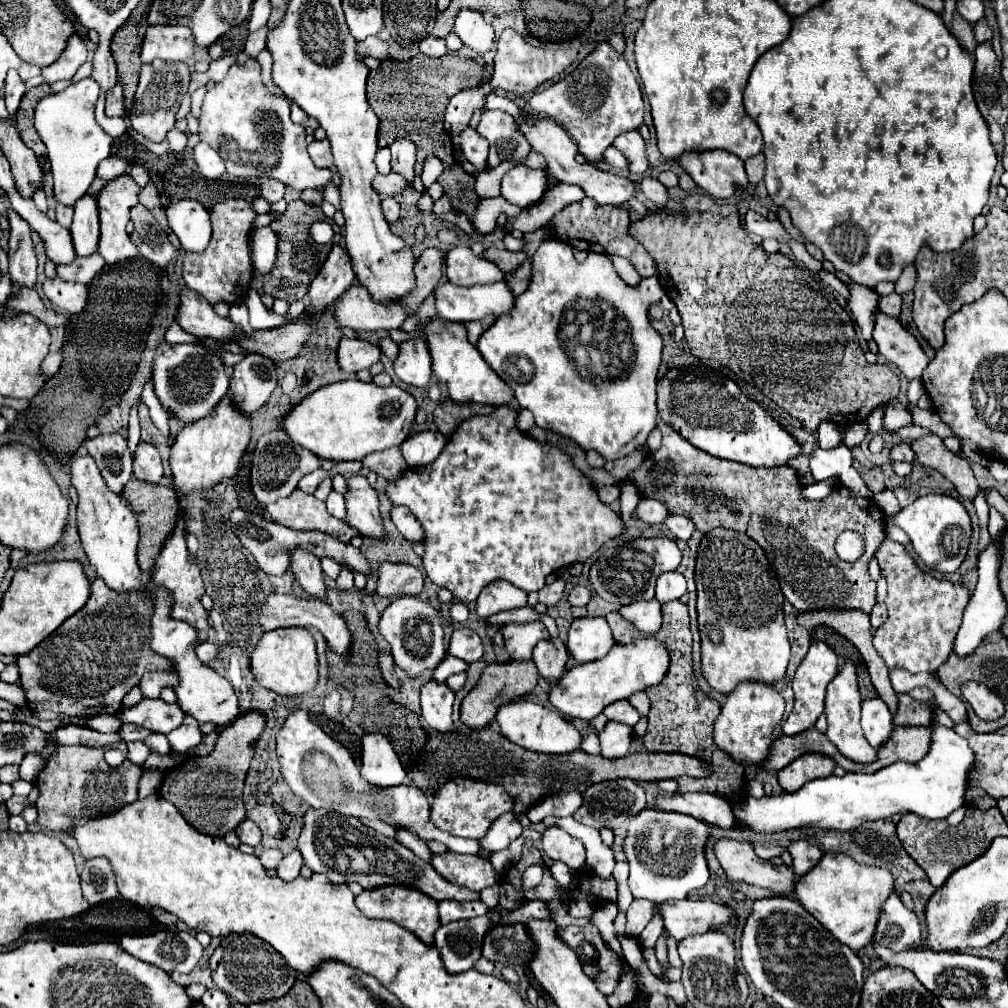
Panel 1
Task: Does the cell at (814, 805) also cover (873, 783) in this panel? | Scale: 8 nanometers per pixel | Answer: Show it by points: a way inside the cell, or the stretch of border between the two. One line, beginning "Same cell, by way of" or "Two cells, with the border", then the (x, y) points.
Same cell, by way of (844, 801)

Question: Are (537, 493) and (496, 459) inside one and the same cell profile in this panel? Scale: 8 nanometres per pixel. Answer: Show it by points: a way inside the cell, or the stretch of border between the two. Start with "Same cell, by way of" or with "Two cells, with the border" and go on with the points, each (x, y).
Same cell, by way of (531, 493), (526, 482)

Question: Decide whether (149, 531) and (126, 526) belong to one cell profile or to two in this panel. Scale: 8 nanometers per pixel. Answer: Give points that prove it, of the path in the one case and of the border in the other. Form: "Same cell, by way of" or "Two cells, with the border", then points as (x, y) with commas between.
Two cells, with the border (121, 494), (123, 501), (126, 501), (135, 512), (137, 523), (139, 524), (139, 542), (137, 547), (139, 567), (143, 571), (149, 572)

